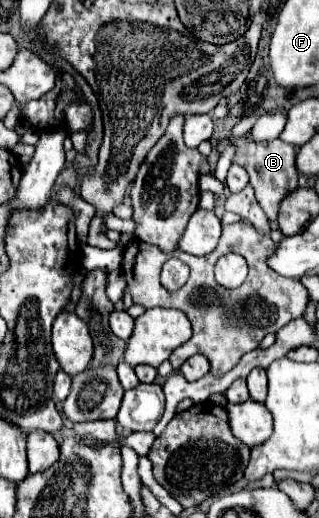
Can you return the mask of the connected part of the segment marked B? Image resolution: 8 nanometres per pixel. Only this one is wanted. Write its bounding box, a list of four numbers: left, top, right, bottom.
[217,135,299,221]

